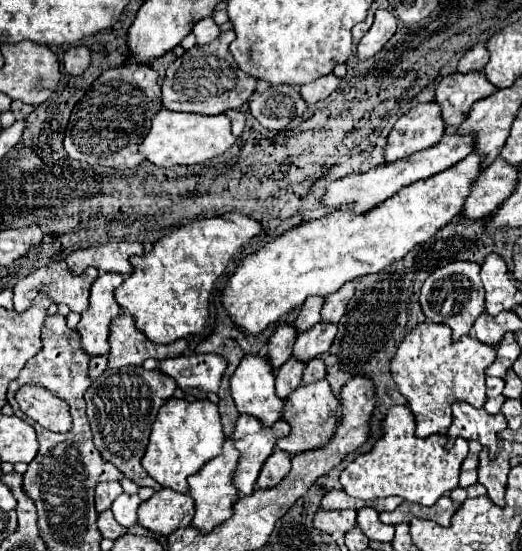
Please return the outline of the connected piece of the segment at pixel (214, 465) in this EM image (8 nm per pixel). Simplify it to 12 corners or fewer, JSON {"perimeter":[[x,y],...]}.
{"perimeter":[[238,451],[222,455],[188,477],[196,505],[192,527],[208,533],[232,515]]}

